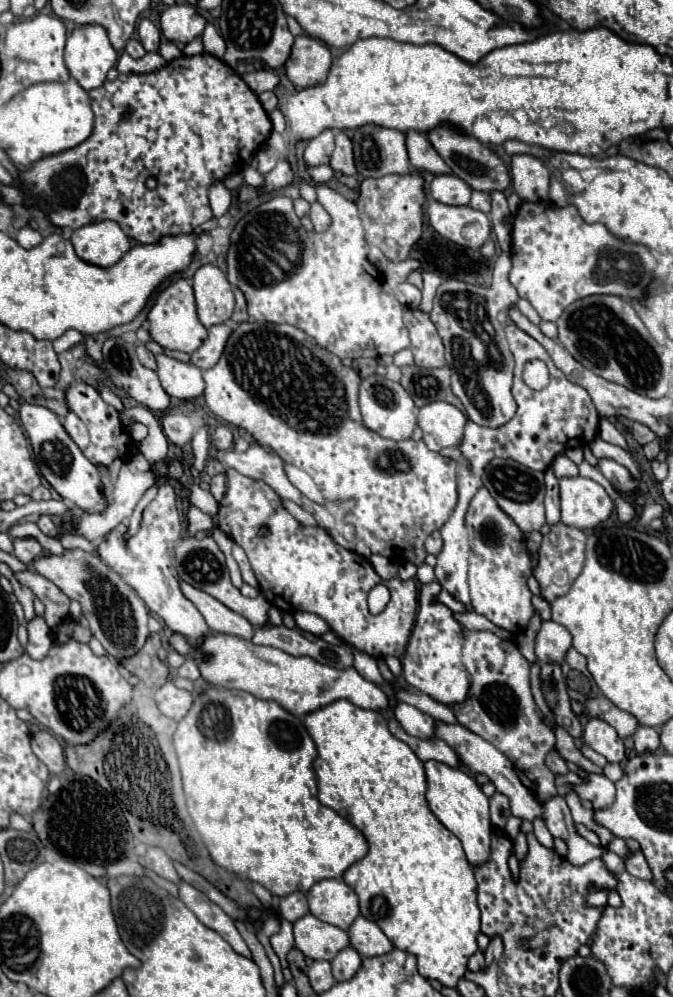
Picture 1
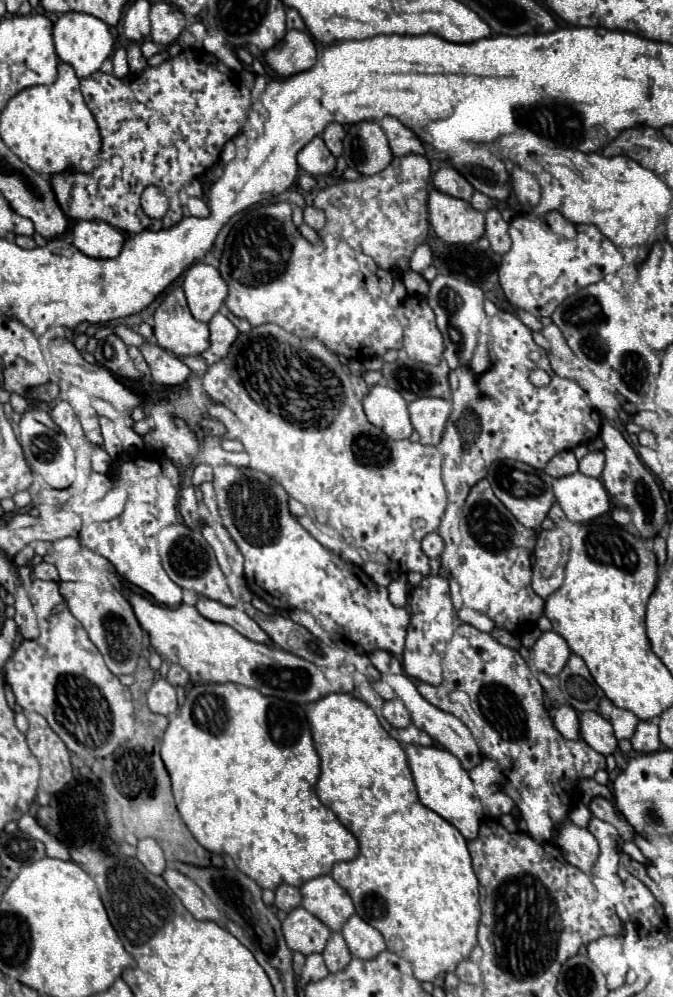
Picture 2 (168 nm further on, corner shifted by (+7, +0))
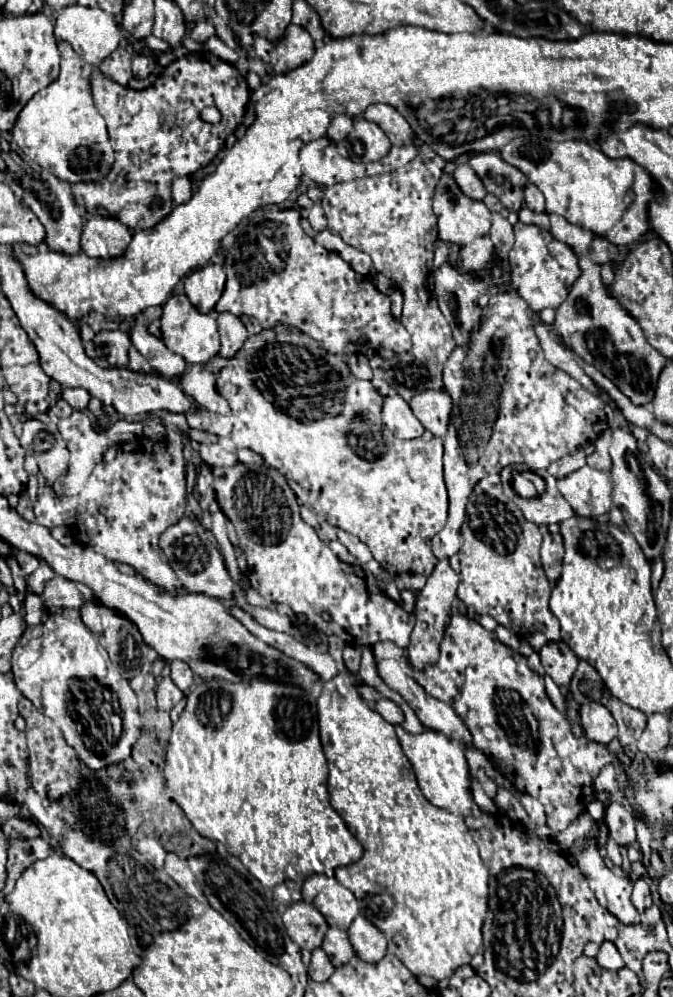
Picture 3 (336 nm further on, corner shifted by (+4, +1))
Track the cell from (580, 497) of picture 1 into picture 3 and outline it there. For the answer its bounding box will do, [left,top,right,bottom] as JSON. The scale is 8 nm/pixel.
[557,465,611,517]

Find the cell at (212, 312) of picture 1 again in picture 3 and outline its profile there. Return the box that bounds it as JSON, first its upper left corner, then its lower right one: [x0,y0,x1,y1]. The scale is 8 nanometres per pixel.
[183,263,225,313]

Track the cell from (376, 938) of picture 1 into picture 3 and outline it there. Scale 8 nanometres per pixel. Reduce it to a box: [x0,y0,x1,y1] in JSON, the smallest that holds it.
[347,915,387,963]

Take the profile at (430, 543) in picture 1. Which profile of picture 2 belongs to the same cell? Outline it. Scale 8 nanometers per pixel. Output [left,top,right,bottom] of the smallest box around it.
[422,532,444,558]

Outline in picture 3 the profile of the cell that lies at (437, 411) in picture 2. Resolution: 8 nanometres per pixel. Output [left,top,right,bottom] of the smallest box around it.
[407,389,451,437]

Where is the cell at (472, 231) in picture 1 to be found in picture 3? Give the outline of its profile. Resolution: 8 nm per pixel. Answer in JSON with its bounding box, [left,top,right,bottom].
[431,173,491,245]

